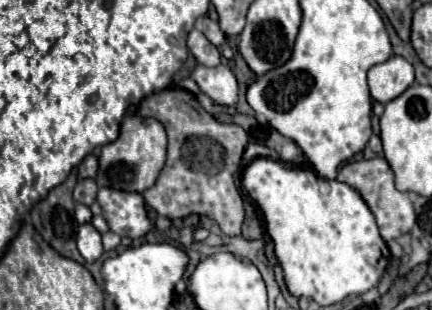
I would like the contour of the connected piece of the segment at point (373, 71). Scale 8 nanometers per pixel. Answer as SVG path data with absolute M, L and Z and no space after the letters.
M393 55L385 63L373 65L367 71L367 81L369 81L371 97L379 103L389 103L415 81L413 65L407 59Z

